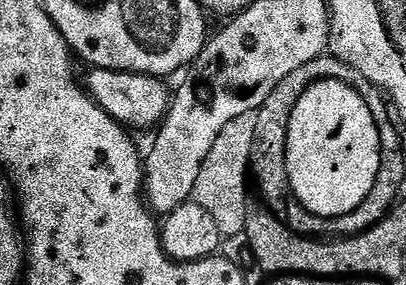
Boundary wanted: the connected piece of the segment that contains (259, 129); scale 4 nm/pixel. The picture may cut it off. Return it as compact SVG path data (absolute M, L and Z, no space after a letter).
M323 54L310 62L304 63L297 70L292 70L275 90L269 94L262 107L254 114L252 122L253 142L250 155L250 168L253 183L258 186L258 193L263 203L272 210L281 209L289 195L290 179L287 174L287 136L288 124L291 122L292 111L300 100L300 95L308 86L330 75L330 54Z

